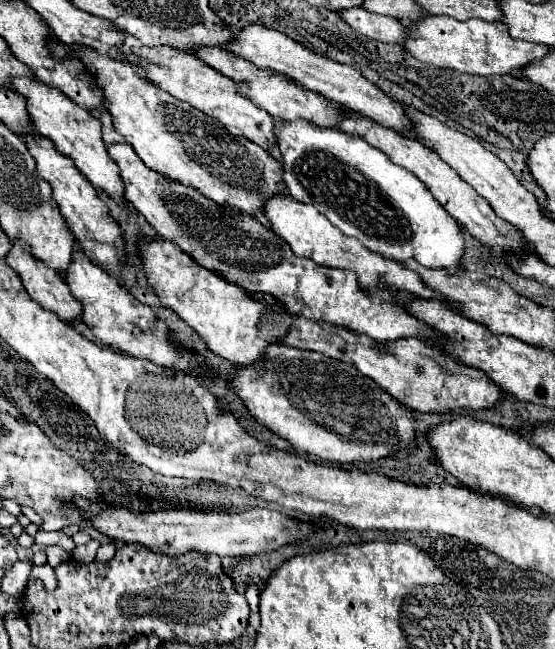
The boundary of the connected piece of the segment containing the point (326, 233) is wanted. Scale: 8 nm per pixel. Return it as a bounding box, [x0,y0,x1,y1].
[263,194,439,298]

